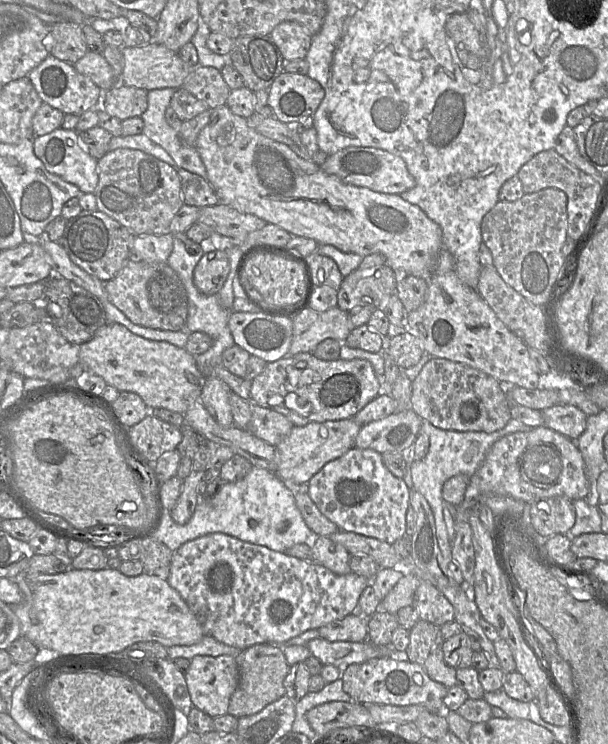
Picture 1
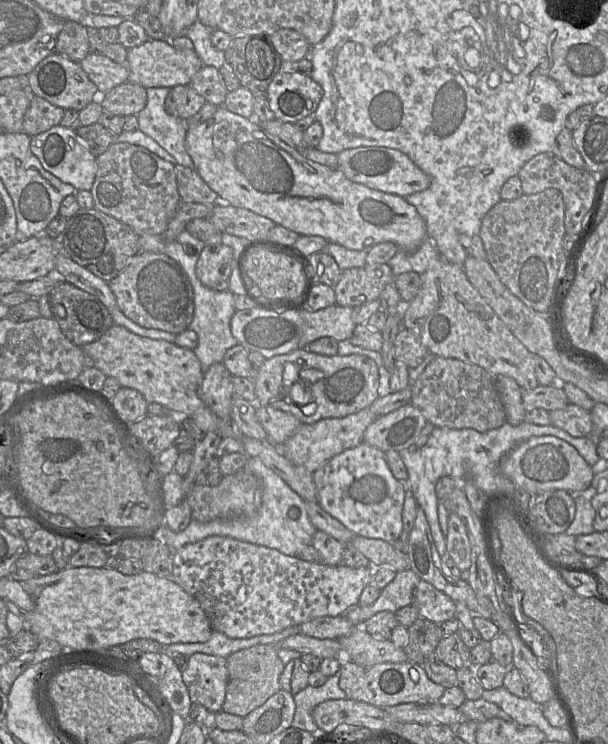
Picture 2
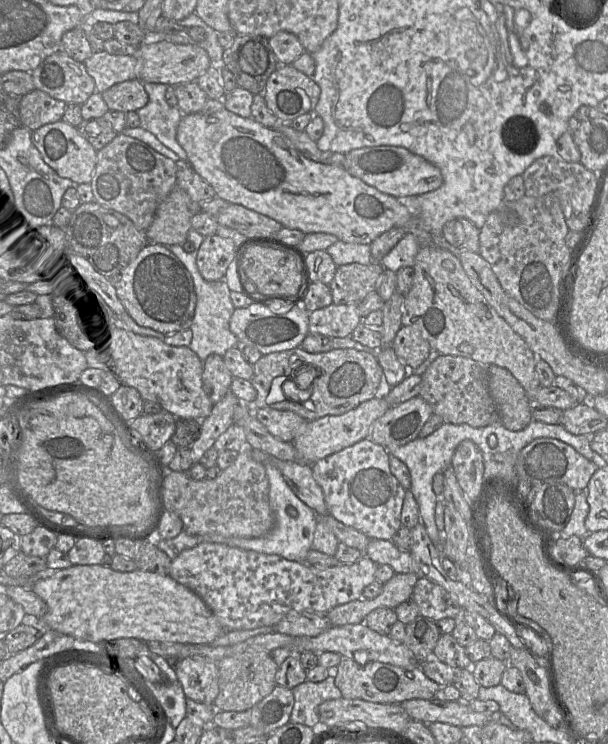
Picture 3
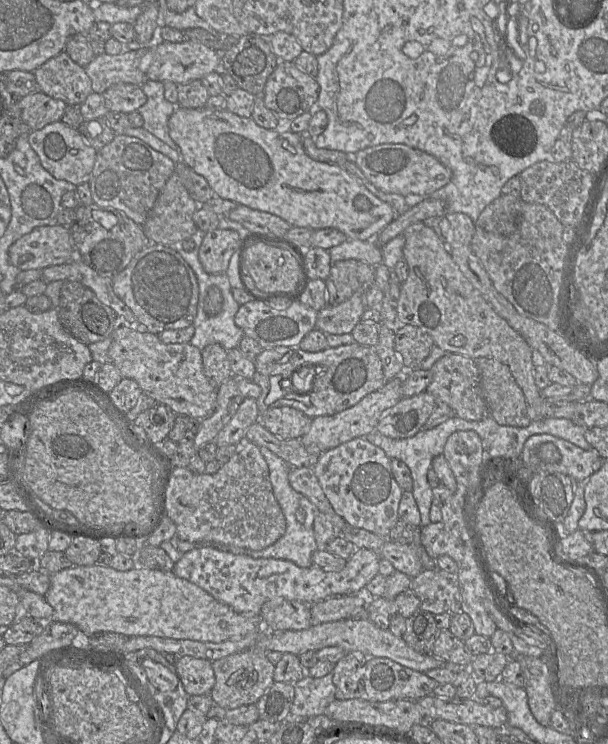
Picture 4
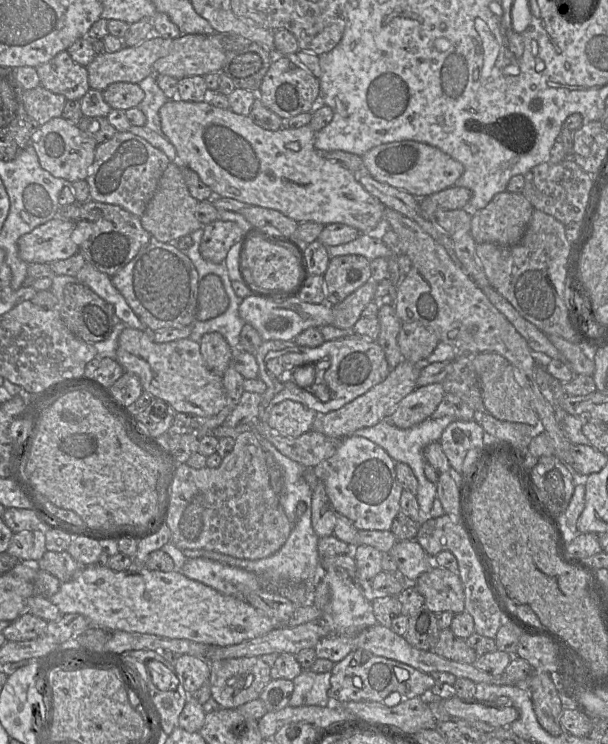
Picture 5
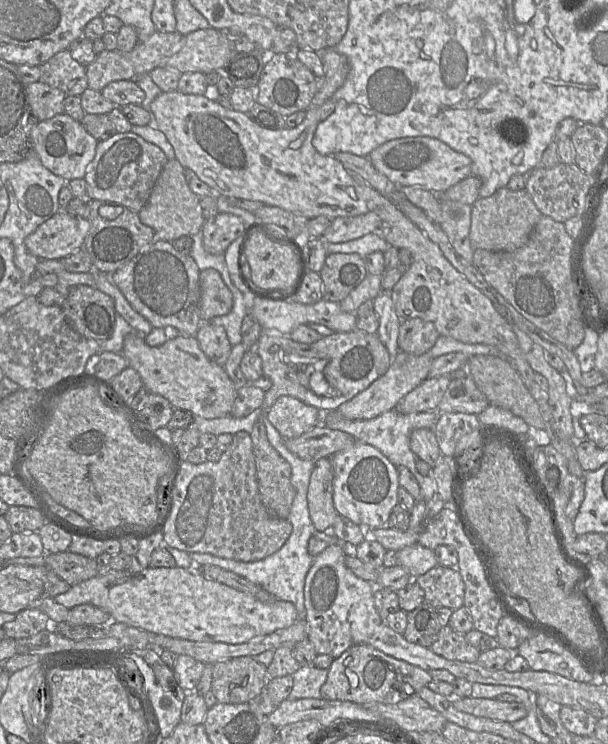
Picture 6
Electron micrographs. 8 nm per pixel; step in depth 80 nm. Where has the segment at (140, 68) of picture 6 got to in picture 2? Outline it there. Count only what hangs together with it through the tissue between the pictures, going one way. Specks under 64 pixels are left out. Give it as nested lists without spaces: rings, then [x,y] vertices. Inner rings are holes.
[[[89,53],[79,62],[79,65],[96,85],[99,95],[127,82],[129,79],[127,65],[116,63],[104,54]]]

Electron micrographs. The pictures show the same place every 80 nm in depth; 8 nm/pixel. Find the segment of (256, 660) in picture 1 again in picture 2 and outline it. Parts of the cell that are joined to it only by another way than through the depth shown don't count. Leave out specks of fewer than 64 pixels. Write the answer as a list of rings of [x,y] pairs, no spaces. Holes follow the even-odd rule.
[[[255,645],[231,654],[226,660],[228,683],[223,712],[245,717],[280,690],[279,678],[285,664],[278,657],[276,646]]]

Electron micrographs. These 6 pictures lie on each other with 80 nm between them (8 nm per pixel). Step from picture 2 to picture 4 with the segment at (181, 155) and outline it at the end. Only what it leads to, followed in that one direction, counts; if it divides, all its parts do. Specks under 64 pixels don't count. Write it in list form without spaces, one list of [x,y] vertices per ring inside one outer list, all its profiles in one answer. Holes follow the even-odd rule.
[[[146,80],[141,88],[147,97],[145,104],[137,110],[144,121],[142,127],[179,152],[168,127],[169,118],[177,105],[166,100],[163,83],[160,81]]]

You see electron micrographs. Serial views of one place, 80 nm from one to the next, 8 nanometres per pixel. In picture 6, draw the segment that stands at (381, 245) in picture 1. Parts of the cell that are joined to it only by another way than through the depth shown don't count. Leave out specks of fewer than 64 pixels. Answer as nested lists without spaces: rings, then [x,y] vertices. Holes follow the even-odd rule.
[[[334,48],[318,51],[323,64],[319,88],[306,110],[305,119],[294,128],[267,129],[255,123],[247,113],[229,110],[205,95],[162,92],[151,103],[154,124],[172,145],[175,157],[185,169],[192,170],[209,185],[215,195],[259,201],[312,219],[326,216],[353,217],[369,211],[363,191],[334,155],[321,155],[312,144],[319,121],[319,108],[344,84],[350,71],[348,59]]]

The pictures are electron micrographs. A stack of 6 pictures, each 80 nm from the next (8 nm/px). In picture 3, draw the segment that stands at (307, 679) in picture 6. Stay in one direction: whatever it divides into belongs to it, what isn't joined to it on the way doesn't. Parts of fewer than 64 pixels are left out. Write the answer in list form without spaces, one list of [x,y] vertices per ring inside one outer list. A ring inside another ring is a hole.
[[[337,667],[328,668],[329,676],[321,682],[305,682],[293,688],[294,706],[290,722],[314,727],[319,721],[318,707],[325,701],[342,698],[340,690],[335,685]]]

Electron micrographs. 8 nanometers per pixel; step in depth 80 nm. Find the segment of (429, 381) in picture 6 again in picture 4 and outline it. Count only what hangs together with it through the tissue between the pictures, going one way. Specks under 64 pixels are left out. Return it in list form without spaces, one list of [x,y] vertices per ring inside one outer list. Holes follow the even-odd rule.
[[[427,391],[403,397],[380,418],[376,430],[394,439],[412,437],[422,429],[435,407],[436,400]]]

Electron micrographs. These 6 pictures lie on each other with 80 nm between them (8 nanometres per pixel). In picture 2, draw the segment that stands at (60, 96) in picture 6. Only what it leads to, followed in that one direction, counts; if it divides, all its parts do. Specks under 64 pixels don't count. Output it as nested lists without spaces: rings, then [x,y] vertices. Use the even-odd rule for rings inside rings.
[[[35,96],[25,112],[23,132],[33,137],[45,132],[53,126],[59,125],[65,110],[55,106],[47,100]]]

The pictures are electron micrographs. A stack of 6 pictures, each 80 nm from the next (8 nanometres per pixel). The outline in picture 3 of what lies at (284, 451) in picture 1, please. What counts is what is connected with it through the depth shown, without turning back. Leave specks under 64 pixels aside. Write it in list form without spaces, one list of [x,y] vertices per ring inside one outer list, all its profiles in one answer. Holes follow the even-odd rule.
[[[374,397],[344,414],[324,416],[313,421],[308,421],[292,441],[297,453],[297,460],[308,465],[313,465],[320,459],[368,438],[372,424],[384,415],[389,408],[389,404],[383,397]]]

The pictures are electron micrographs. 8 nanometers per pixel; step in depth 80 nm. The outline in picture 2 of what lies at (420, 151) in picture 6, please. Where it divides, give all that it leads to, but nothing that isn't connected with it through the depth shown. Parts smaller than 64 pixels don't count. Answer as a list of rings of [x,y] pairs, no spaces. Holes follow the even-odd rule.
[[[358,147],[336,154],[339,169],[349,180],[368,188],[407,197],[427,189],[430,178],[403,152],[388,147]]]

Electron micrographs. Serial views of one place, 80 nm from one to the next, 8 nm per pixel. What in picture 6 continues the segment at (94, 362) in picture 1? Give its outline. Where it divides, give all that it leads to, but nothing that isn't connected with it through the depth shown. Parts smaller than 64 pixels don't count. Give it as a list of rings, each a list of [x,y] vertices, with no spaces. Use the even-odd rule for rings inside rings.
[[[135,331],[127,334],[122,355],[128,366],[139,373],[148,392],[166,398],[174,409],[187,410],[205,419],[230,415],[238,390],[224,367],[204,354],[195,336],[179,335],[158,347],[149,346],[144,337]]]

